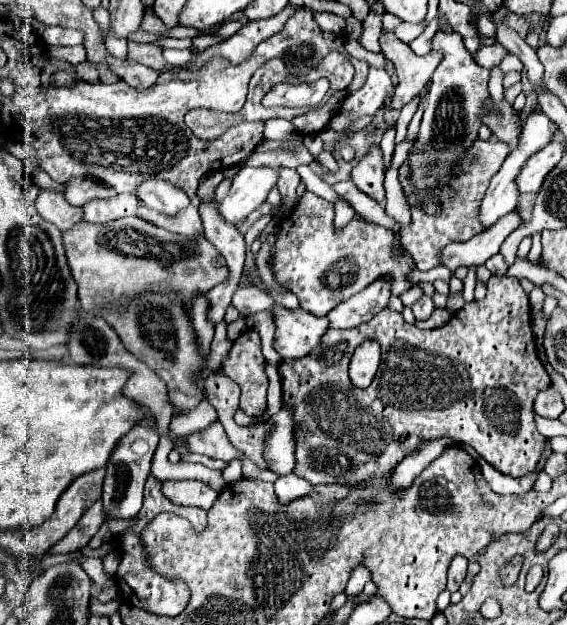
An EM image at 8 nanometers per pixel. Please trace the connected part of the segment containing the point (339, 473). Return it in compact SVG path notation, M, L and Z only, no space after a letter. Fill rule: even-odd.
M492 276L486 284L488 292L482 300L472 300L468 302L462 310L458 310L456 314L452 314L448 326L442 326L442 330L430 330L424 332L420 328L416 328L414 324L404 322L400 312L394 312L390 308L378 312L370 322L360 324L352 330L326 330L320 344L312 350L312 354L306 354L298 360L282 360L278 366L278 374L282 378L282 406L290 406L294 410L294 440L296 440L296 466L294 466L294 474L308 480L310 484L356 484L364 478L370 478L372 474L390 474L396 464L408 456L422 440L434 440L434 438L454 438L456 442L464 442L468 446L472 446L492 468L496 468L498 472L512 476L512 478L520 478L528 472L532 472L536 468L536 462L542 458L546 438L536 430L536 422L534 422L534 398L540 390L550 386L550 376L544 370L542 362L538 360L536 354L536 344L534 344L534 336L532 336L532 328L530 328L530 298L524 292L524 288L520 286L518 278L498 278ZM366 338L370 340L378 340L382 346L382 362L378 368L378 374L374 378L374 382L368 388L356 388L350 378L348 378L348 364L350 364L350 356L356 350L358 344L362 344Z

